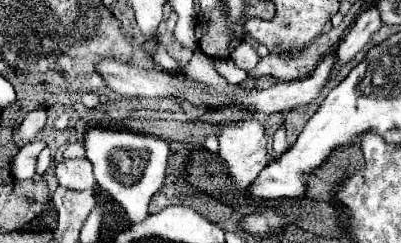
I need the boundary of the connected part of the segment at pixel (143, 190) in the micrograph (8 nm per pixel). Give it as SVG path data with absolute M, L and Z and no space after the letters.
M92 127L84 133L86 157L94 165L94 177L98 185L108 191L128 213L132 223L140 223L148 217L148 203L152 195L162 187L168 143L160 137L130 133L130 131L112 131L102 127Z

